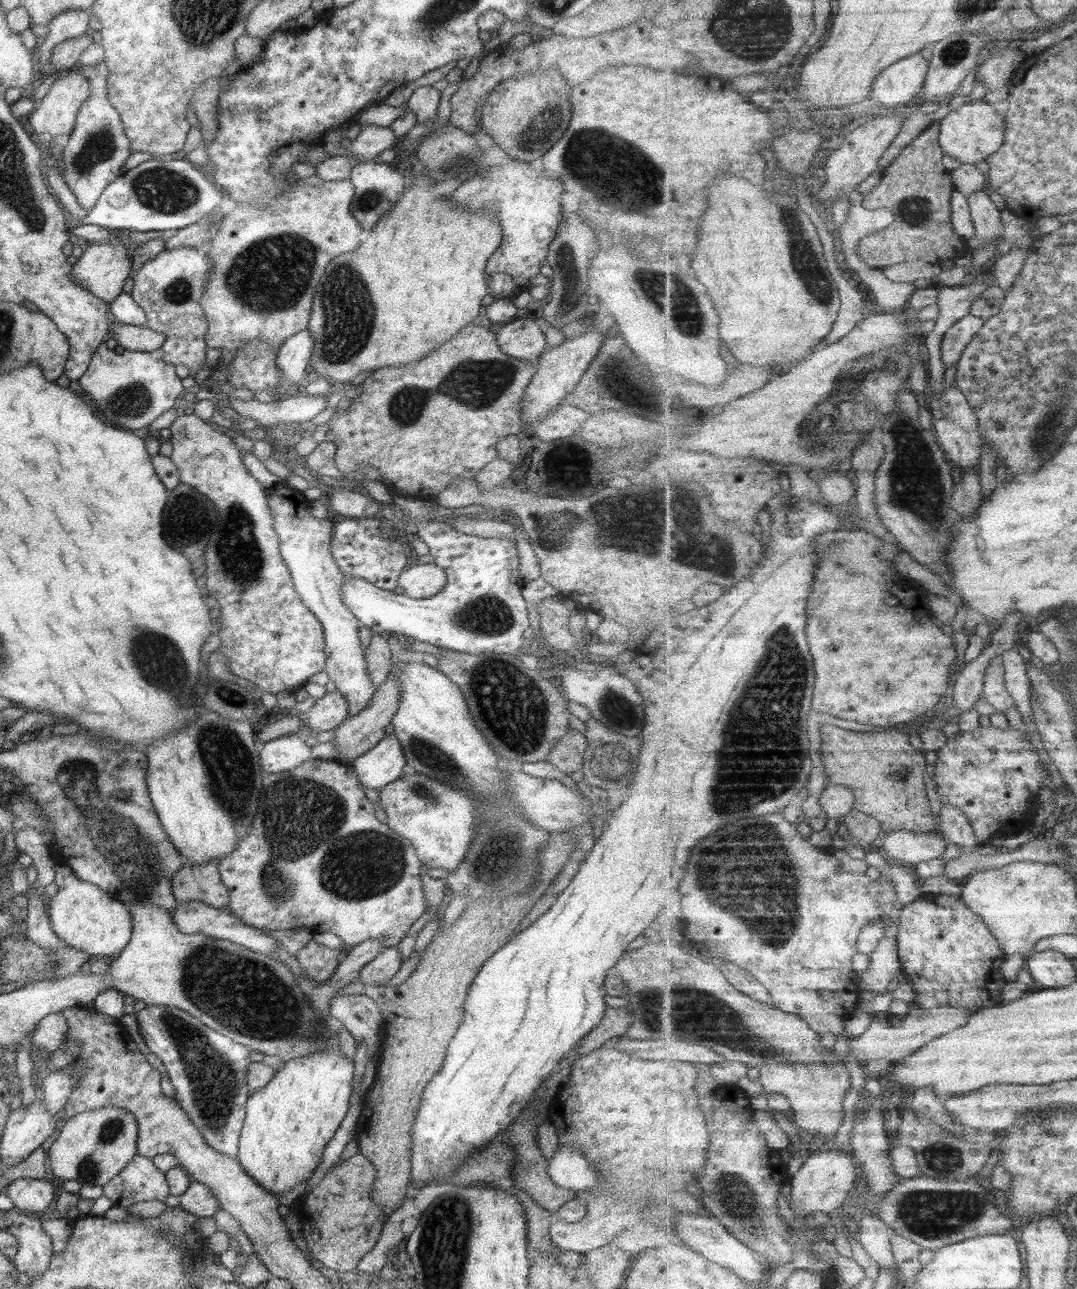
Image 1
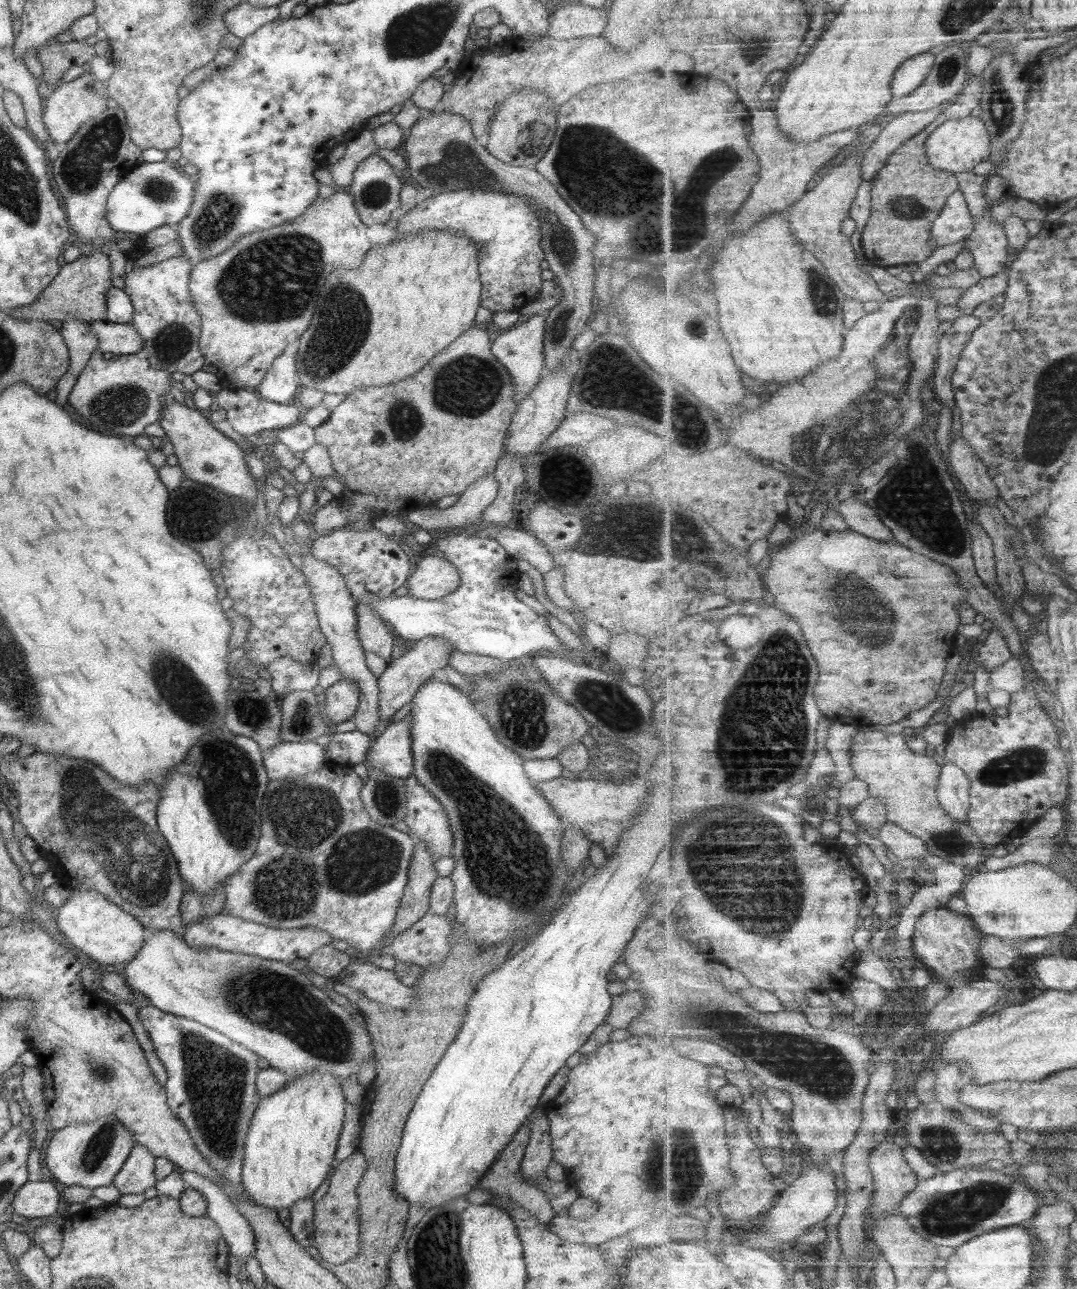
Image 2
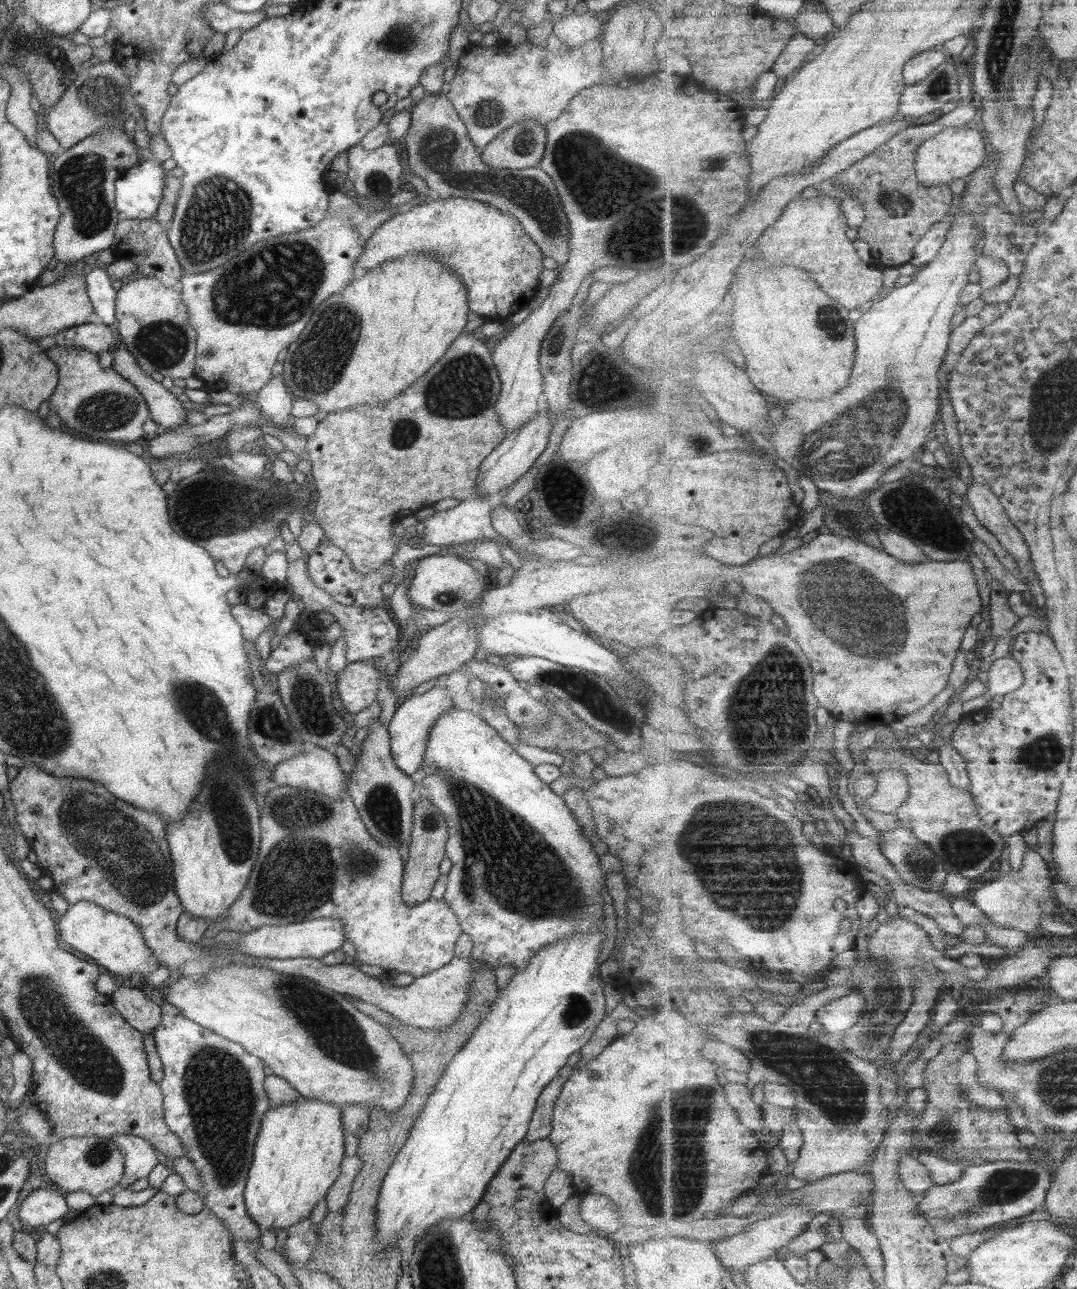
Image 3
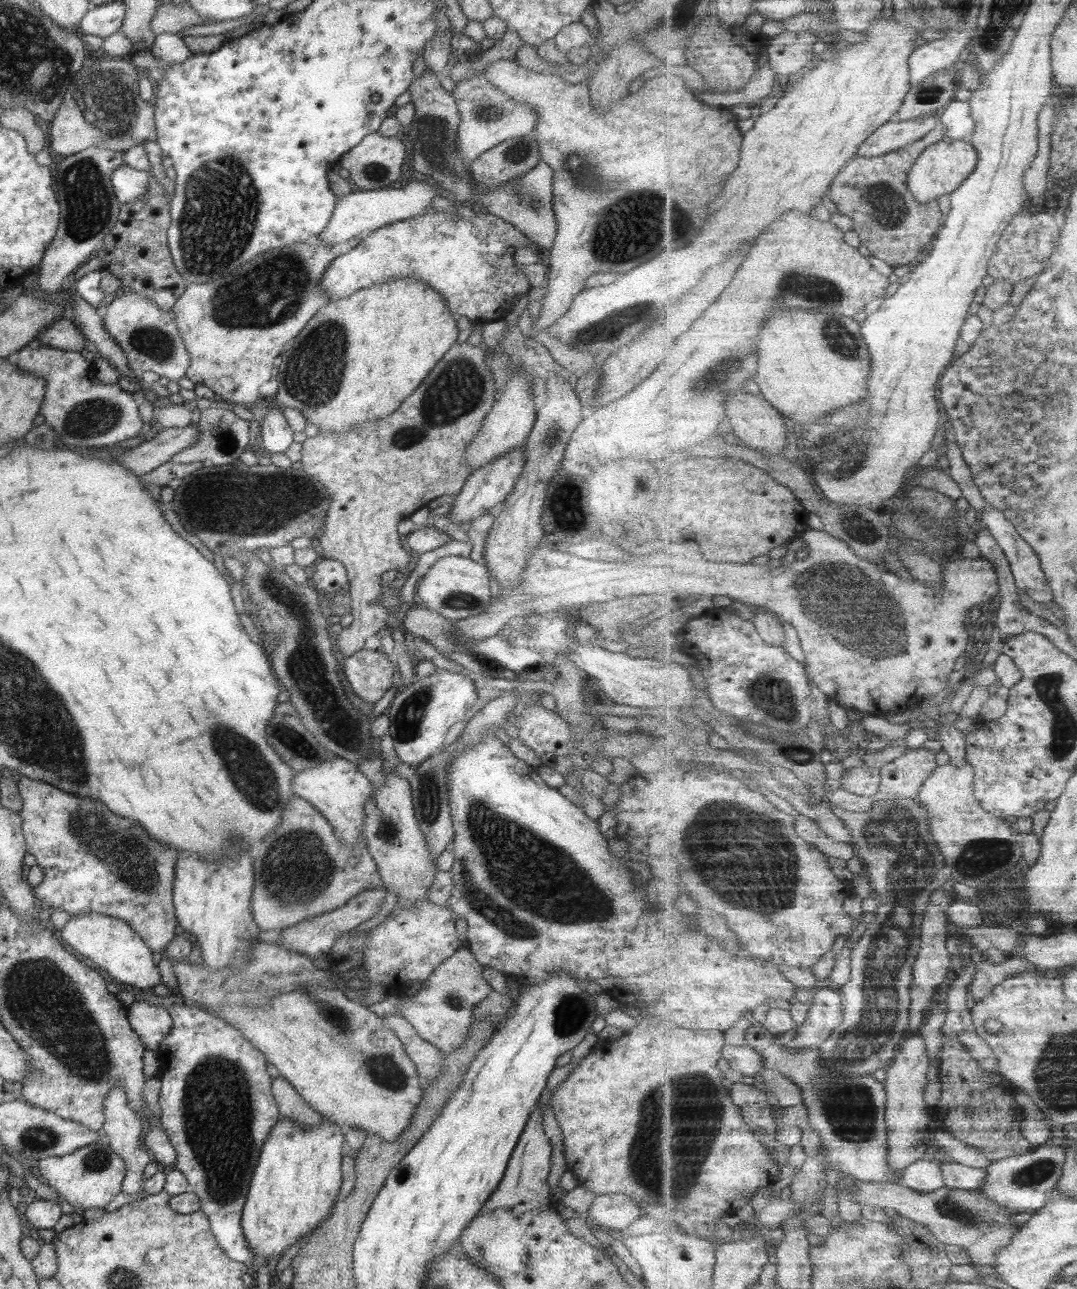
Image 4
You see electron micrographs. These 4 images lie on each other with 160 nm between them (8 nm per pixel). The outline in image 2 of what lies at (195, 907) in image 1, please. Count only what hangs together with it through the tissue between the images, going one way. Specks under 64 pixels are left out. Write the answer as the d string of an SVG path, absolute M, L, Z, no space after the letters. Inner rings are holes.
M215 914L199 922L185 925L182 939L193 950L216 948L225 952L248 954L249 956L257 956L267 961L271 960L289 964L296 959L305 959L316 952L318 948L327 946L331 942L332 936L326 930L319 930L312 926L274 929L256 922L241 920L235 916Z

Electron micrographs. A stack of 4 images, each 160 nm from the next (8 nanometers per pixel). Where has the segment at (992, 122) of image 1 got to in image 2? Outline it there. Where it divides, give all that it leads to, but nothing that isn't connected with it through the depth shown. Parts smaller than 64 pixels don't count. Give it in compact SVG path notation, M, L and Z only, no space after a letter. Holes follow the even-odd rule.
M967 116L948 120L933 131L926 142L929 162L937 170L945 170L954 175L973 170L977 164L990 159L992 135L980 116Z

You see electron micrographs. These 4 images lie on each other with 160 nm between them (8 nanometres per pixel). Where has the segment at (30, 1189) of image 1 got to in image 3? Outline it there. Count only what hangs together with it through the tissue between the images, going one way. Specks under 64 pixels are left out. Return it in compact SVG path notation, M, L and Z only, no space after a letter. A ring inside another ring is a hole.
M45 1186L29 1191L20 1204L17 1218L27 1226L46 1226L61 1219L68 1210L63 1195Z

